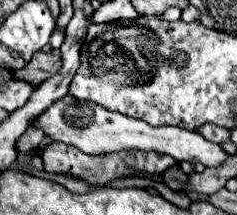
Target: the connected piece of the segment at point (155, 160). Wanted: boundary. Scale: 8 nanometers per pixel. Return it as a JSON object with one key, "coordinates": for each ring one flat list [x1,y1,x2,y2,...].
{"coordinates":[[49,144,43,154,43,166,45,172,49,174,71,174,79,180,85,180,91,186,105,186,111,180,123,178,123,176,131,176,135,172,145,172,151,176,161,176,165,170,169,170,171,166,177,164,175,158,167,156,167,154,159,154,159,152,143,152,143,150,119,150,119,152,107,152,107,154,99,154,99,156,91,156,91,154,83,154,81,150,75,150,67,144]]}

